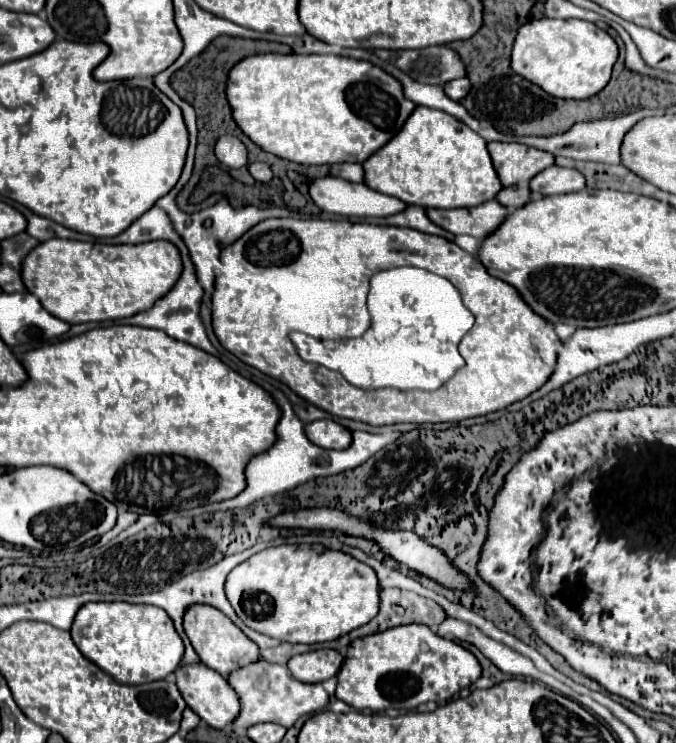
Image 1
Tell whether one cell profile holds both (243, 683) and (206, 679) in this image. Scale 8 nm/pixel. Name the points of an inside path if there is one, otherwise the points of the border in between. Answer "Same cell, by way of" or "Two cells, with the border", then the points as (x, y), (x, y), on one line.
Two cells, with the border (227, 678), (228, 683), (236, 690), (241, 703), (240, 716), (231, 726)

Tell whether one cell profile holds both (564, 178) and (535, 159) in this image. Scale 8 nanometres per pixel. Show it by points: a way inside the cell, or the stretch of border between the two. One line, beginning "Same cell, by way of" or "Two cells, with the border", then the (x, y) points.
Two cells, with the border (529, 182), (536, 175), (538, 175), (538, 173), (541, 173), (542, 171), (544, 171), (544, 169), (547, 169), (548, 167), (551, 167), (555, 164)

